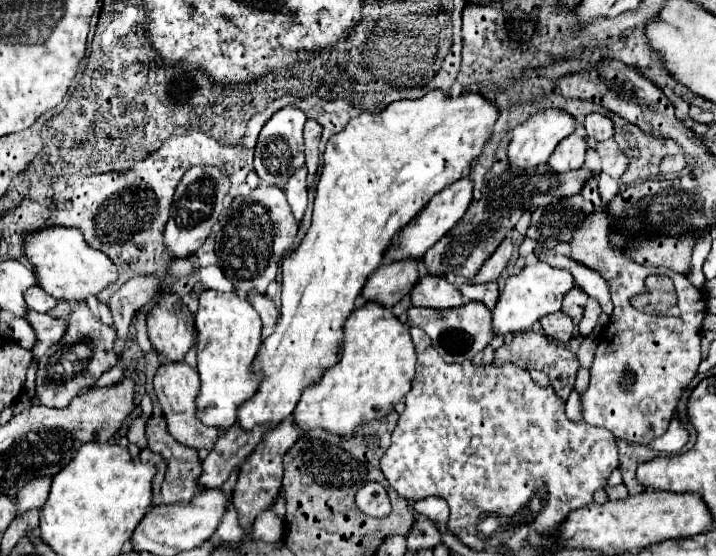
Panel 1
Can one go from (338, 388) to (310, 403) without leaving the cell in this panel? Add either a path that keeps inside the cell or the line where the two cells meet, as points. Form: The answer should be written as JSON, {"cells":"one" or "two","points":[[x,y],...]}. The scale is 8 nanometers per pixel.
{"cells":"one","points":[[329,395],[312,398]]}

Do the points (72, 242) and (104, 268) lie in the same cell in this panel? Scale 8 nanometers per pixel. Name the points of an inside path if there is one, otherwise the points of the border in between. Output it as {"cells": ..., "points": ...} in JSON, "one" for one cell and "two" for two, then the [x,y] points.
{"cells":"one","points":[[88,258]]}

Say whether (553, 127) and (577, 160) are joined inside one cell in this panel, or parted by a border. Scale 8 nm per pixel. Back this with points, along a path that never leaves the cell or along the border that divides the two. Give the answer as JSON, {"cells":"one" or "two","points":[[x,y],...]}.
{"cells":"two","points":[[548,163],[551,154],[559,145],[559,142],[562,142],[563,138],[579,130]]}

